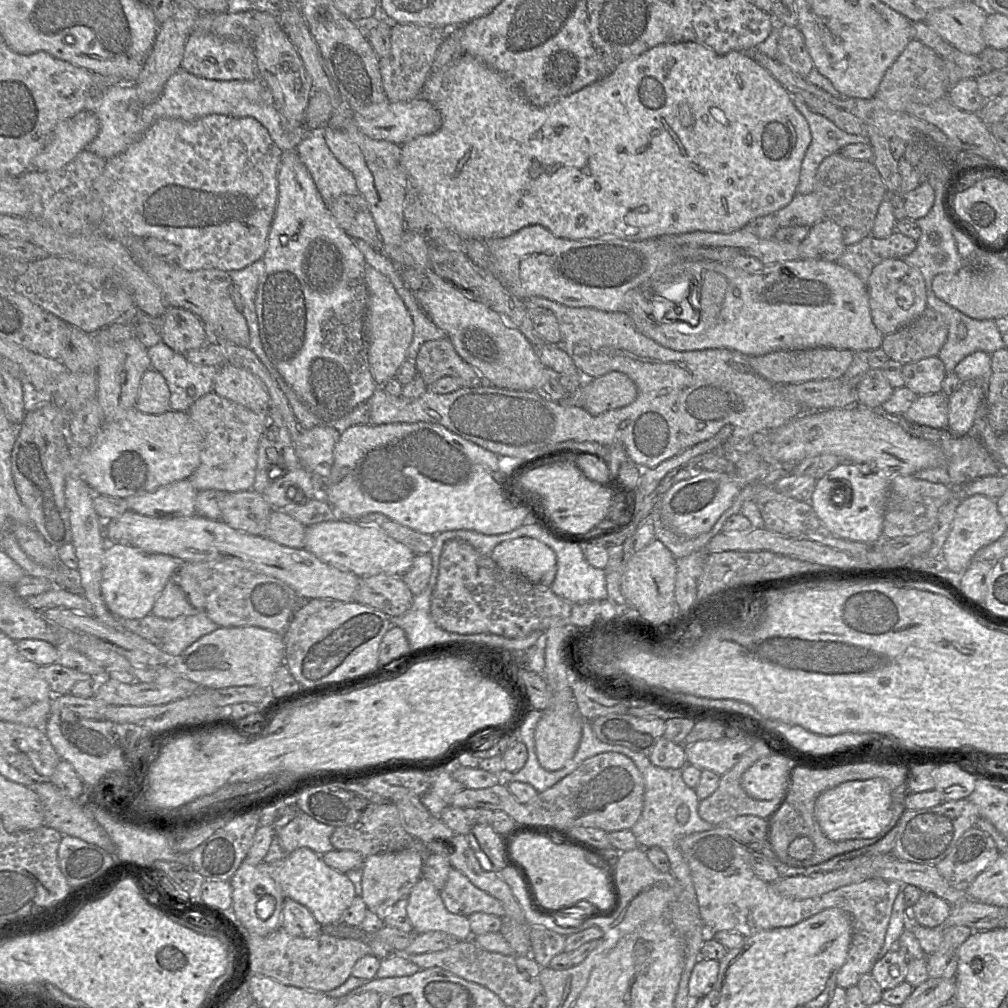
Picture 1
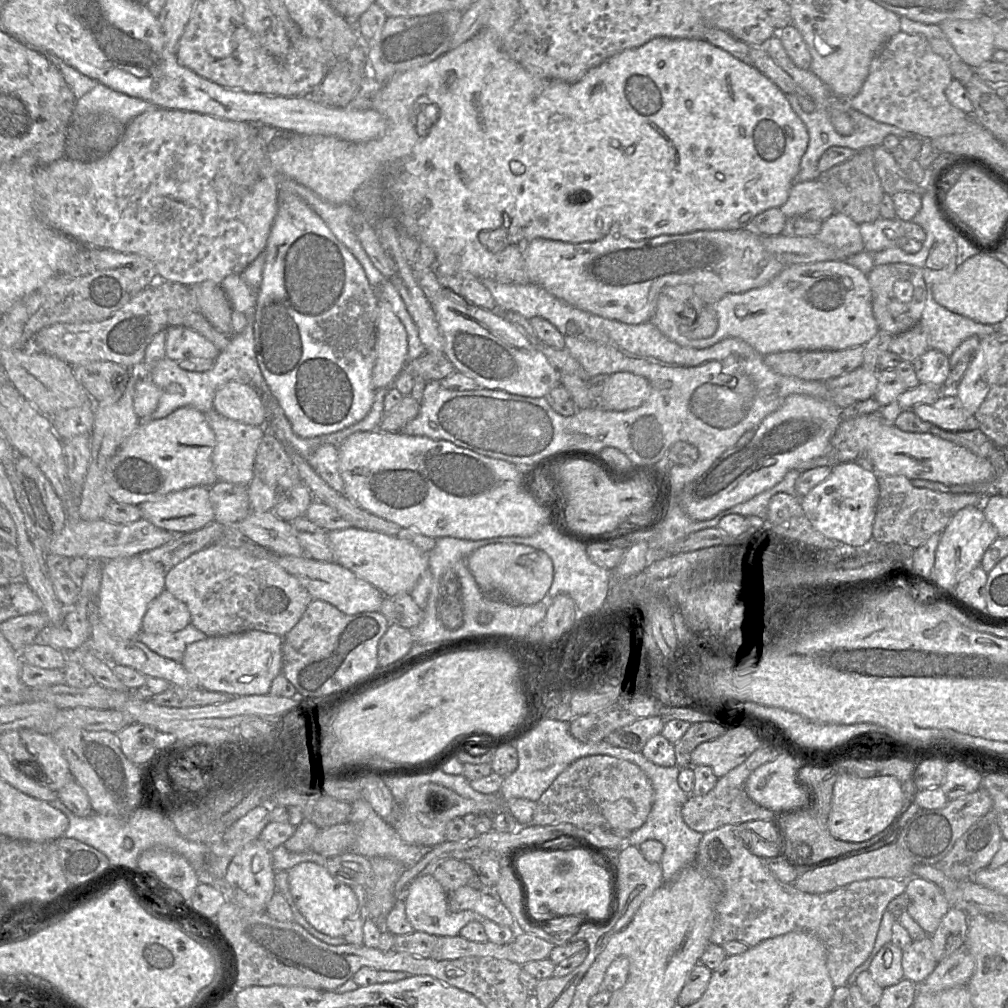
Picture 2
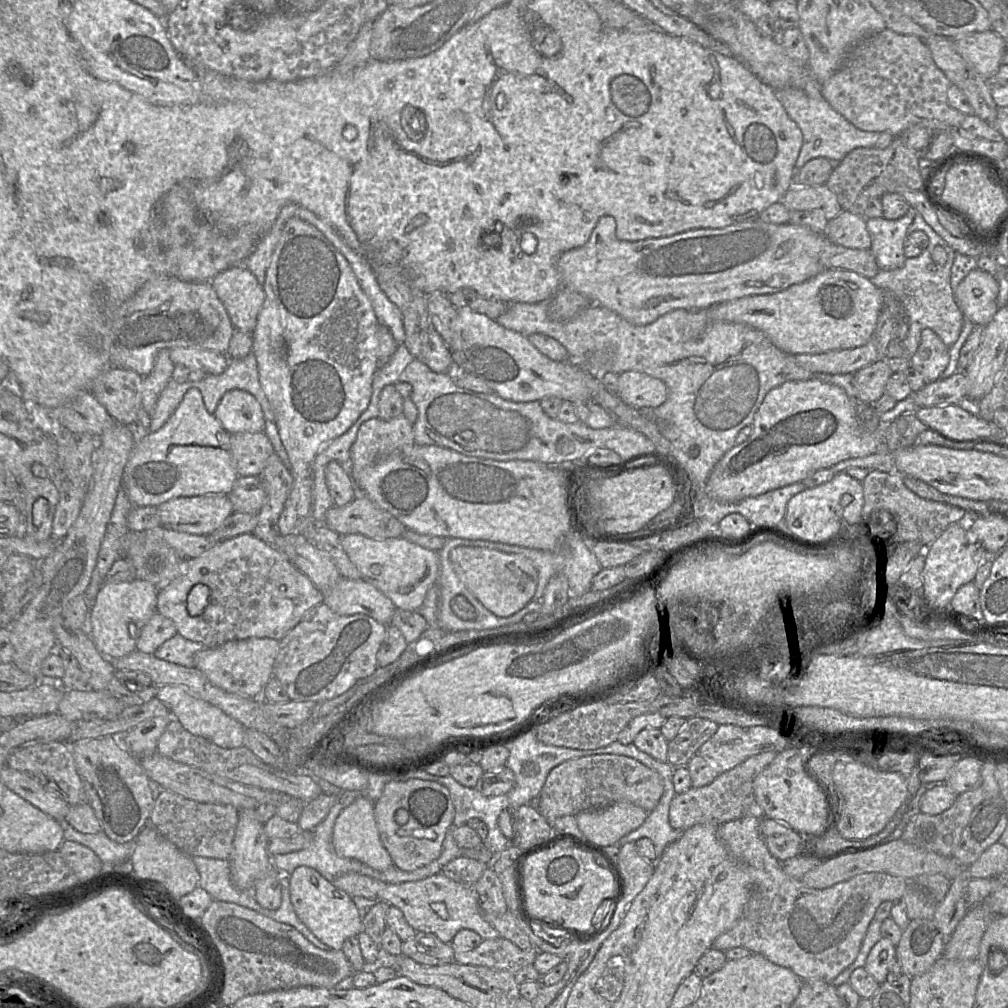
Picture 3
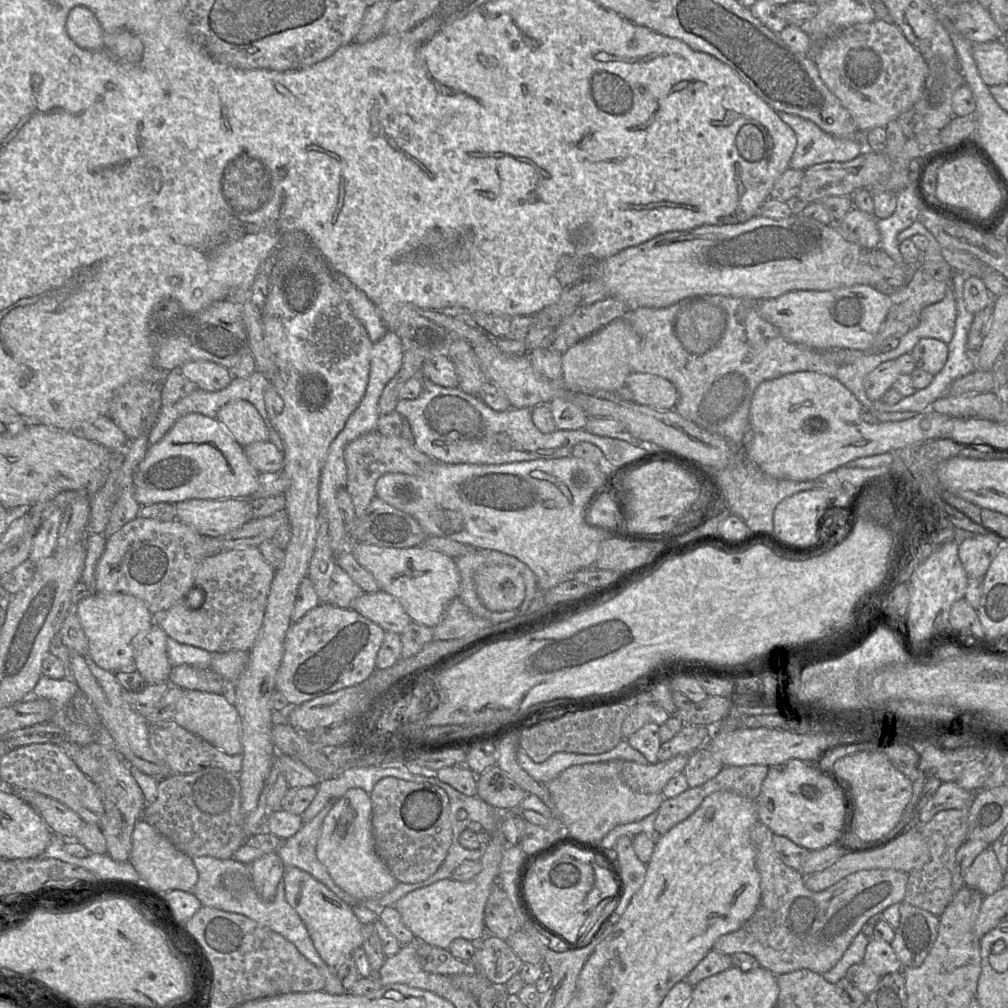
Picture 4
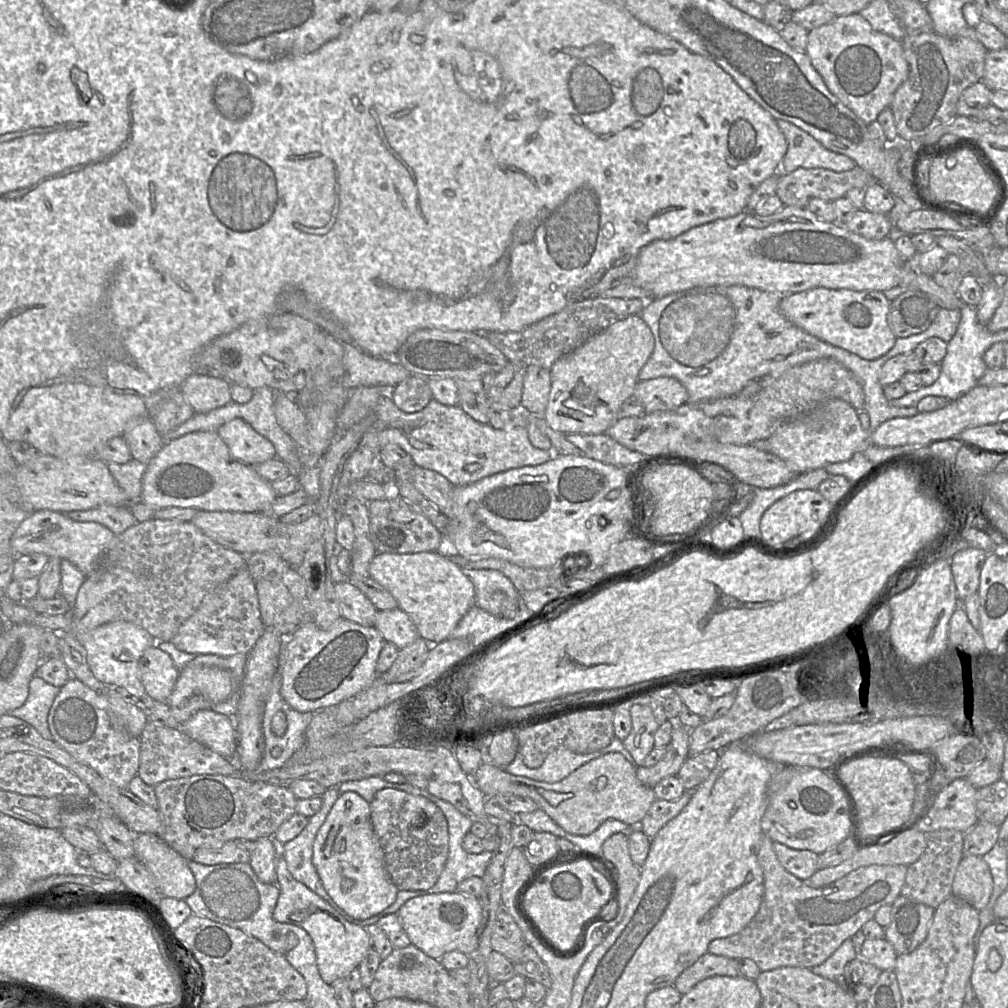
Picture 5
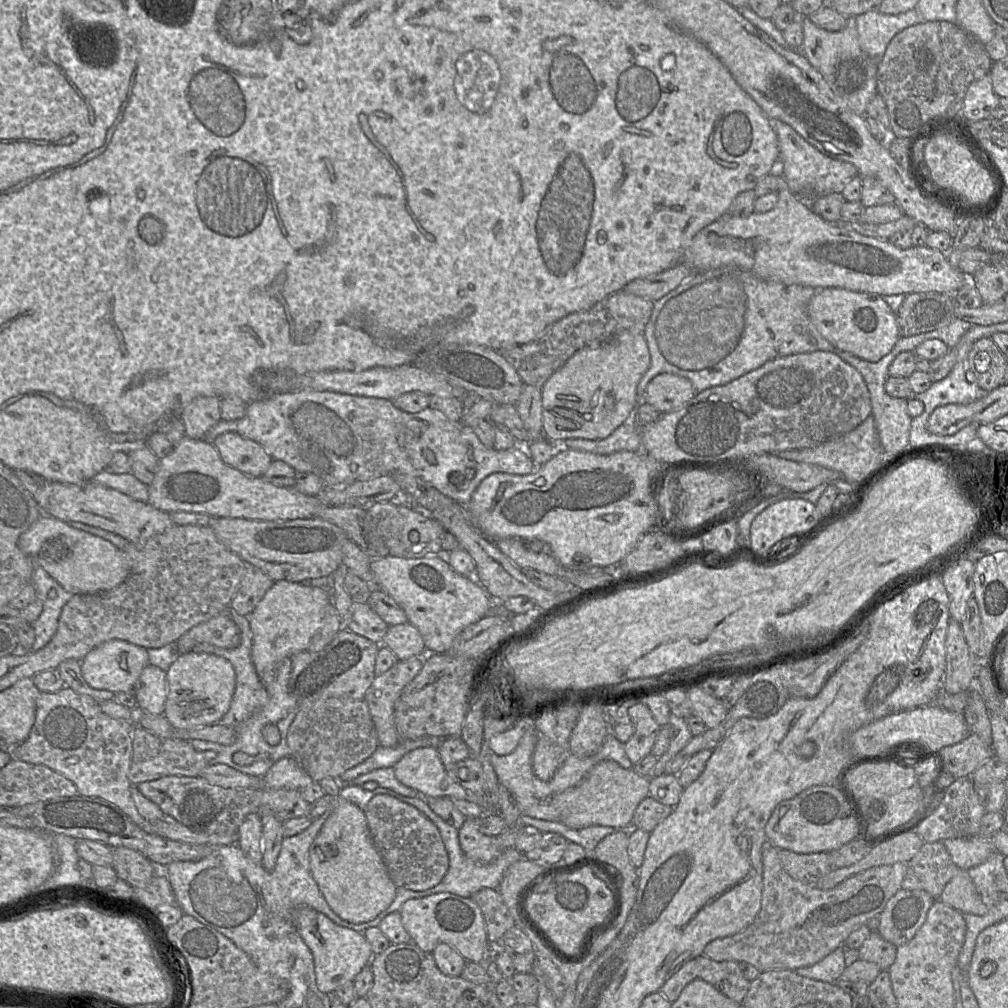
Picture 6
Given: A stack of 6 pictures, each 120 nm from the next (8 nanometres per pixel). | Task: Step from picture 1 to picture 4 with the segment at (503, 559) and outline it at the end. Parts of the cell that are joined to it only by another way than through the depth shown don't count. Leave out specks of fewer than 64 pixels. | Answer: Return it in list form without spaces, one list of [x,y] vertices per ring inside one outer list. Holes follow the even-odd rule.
[[[483,565],[475,571],[475,589],[483,605],[494,612],[518,608],[525,597],[525,583],[514,569]]]

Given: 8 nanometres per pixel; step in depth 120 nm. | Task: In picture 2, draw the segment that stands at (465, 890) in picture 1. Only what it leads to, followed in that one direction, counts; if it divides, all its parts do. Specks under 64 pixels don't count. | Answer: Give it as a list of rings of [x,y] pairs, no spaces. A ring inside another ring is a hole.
[[[461,886],[458,889],[448,893],[448,909],[451,912],[460,912],[464,910],[471,910],[474,911],[484,918],[487,918],[495,923],[497,923],[500,926],[507,926],[512,929],[516,929],[516,924],[515,924],[515,919],[511,912],[505,907],[505,905],[498,899],[498,897],[495,894],[495,888],[494,888],[494,894],[489,894],[489,893],[482,893],[480,890],[476,889],[474,886]]]

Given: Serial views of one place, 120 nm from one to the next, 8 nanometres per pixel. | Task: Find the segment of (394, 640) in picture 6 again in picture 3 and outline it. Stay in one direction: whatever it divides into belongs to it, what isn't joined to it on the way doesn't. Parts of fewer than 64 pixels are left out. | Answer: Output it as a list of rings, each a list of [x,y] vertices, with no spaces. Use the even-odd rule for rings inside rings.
[[[341,578],[334,588],[324,593],[328,607],[339,615],[364,614],[389,625],[396,607],[380,590],[363,579]]]

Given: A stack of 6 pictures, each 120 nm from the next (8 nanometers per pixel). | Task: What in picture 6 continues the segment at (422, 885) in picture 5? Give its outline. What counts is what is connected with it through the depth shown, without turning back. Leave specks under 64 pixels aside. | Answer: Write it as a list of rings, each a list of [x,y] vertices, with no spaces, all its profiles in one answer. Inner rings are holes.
[[[377,794],[365,811],[372,840],[396,888],[425,891],[436,886],[448,870],[448,854],[435,824],[417,808],[388,794]]]

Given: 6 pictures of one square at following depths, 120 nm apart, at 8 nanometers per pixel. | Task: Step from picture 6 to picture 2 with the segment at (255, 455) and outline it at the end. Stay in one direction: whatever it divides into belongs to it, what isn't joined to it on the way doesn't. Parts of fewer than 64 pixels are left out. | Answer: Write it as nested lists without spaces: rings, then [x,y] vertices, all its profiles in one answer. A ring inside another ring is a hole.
[[[229,381],[216,392],[213,402],[219,414],[246,424],[263,426],[266,431],[266,409],[260,393],[252,385]]]

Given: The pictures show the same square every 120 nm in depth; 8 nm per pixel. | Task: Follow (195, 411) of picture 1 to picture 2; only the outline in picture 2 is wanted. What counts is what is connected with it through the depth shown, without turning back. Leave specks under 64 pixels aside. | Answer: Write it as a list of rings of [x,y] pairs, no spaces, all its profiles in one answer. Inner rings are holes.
[[[215,409],[206,412],[205,415],[216,438],[212,461],[218,481],[248,486],[253,478],[257,450],[266,432],[264,427],[227,418]]]

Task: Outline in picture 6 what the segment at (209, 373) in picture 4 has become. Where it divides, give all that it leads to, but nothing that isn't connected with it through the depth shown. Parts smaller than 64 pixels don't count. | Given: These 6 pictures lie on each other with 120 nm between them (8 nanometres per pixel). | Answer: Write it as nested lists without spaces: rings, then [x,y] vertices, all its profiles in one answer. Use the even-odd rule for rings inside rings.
[[[200,396],[192,400],[180,416],[185,436],[204,439],[205,434],[221,419],[221,400],[215,396]]]

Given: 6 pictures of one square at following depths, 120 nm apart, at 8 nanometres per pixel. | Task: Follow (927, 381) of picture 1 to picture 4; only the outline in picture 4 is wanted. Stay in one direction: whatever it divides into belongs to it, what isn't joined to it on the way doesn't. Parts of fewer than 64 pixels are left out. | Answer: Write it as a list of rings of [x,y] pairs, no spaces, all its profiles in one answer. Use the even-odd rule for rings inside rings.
[[[923,338],[914,346],[910,354],[916,369],[924,370],[935,376],[947,361],[948,346],[934,338]]]

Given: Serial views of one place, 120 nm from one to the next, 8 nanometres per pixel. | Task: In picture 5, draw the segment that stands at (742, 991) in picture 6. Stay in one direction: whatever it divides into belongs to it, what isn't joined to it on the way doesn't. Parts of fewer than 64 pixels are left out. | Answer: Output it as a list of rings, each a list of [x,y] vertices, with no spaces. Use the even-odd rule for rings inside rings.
[[[707,952],[693,965],[685,969],[675,980],[673,986],[684,995],[697,983],[712,976],[742,976],[738,965],[738,959],[714,955]]]

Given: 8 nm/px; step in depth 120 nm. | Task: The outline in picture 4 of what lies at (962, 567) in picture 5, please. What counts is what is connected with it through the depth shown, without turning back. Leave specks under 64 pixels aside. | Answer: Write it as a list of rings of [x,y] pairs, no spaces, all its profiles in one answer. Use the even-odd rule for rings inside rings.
[[[985,528],[988,534],[974,535],[961,542],[958,556],[968,578],[984,578],[1005,535]]]

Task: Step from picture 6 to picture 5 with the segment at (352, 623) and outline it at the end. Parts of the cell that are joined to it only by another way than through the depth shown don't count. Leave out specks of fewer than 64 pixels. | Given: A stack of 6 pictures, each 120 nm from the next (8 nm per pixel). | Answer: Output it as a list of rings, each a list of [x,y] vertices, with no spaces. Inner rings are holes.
[[[349,580],[334,584],[341,617],[362,626],[374,626],[377,609]]]

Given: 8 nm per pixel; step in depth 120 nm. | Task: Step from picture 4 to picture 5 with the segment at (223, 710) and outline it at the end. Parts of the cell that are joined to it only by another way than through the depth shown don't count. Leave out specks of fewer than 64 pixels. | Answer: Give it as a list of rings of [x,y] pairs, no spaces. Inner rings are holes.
[[[203,709],[181,723],[180,729],[226,759],[237,752],[237,731],[233,717]]]

